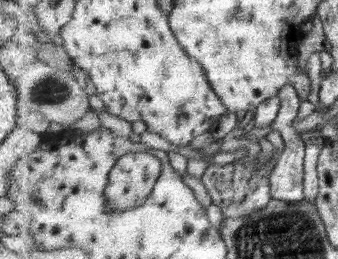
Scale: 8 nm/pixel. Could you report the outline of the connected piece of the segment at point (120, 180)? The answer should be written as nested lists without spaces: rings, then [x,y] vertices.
[[[137,152],[121,156],[111,170],[110,184],[107,185],[107,201],[111,201],[111,209],[125,211],[143,205],[151,196],[161,175],[162,160],[155,154]]]

